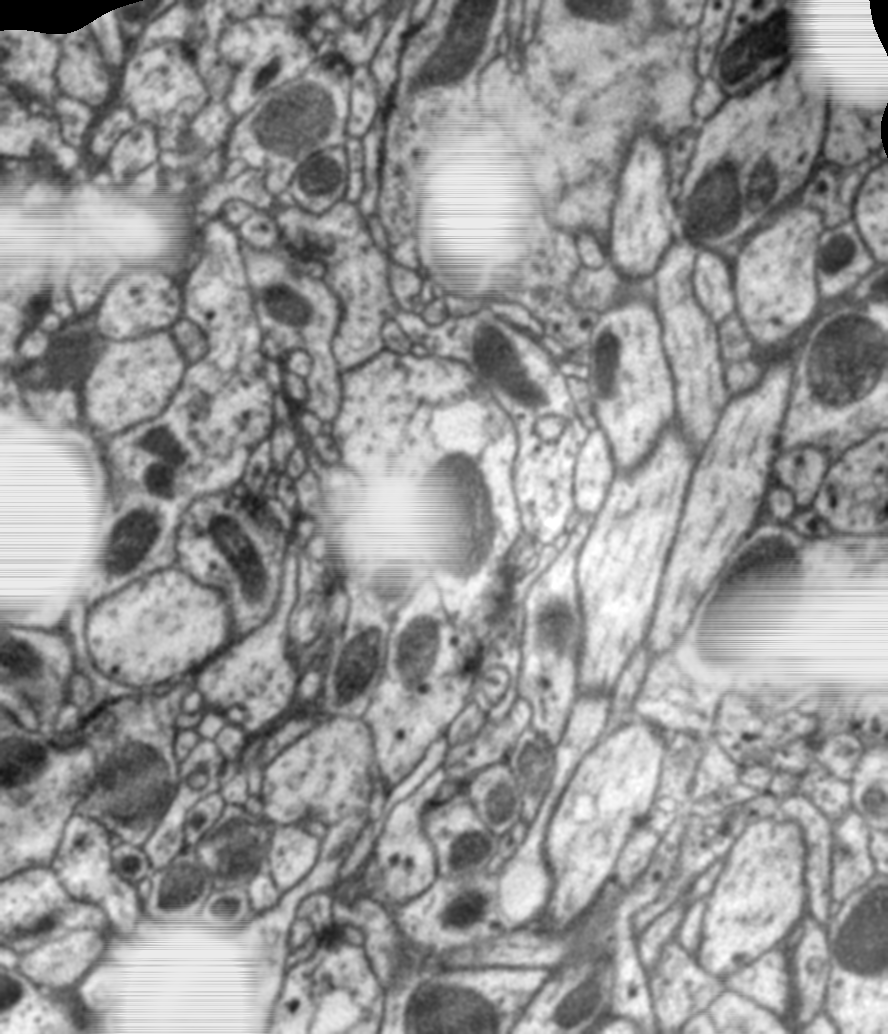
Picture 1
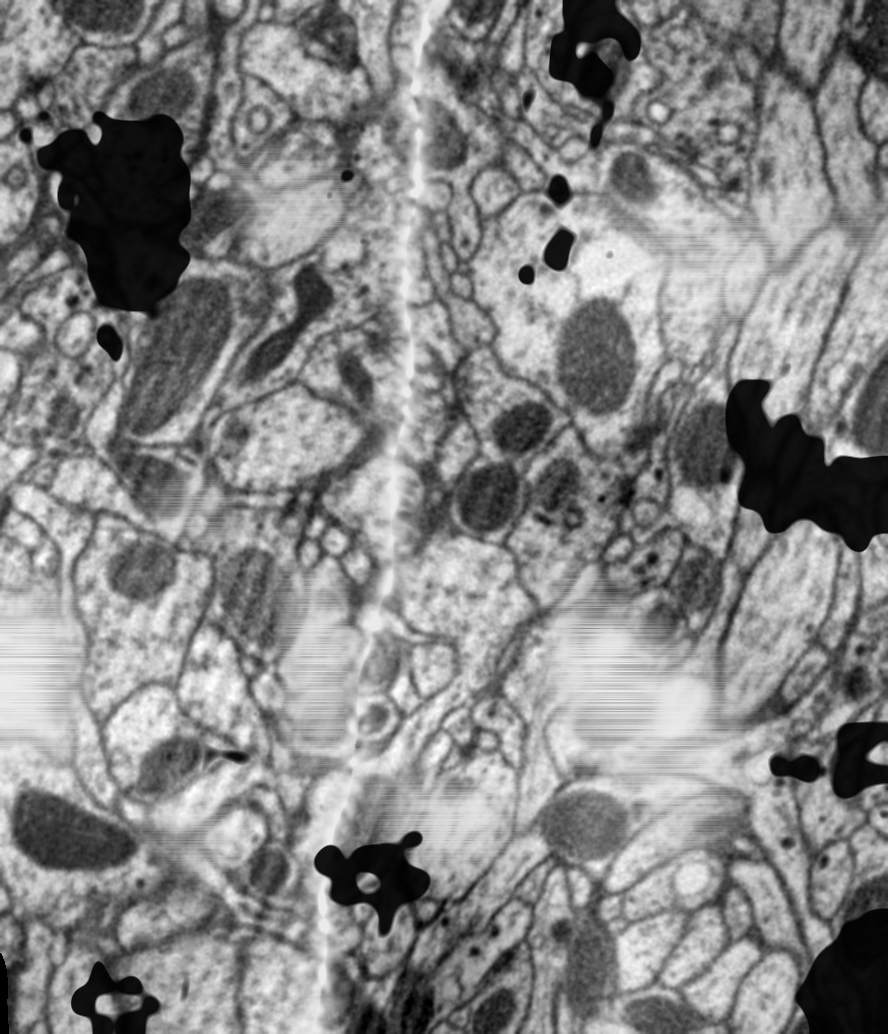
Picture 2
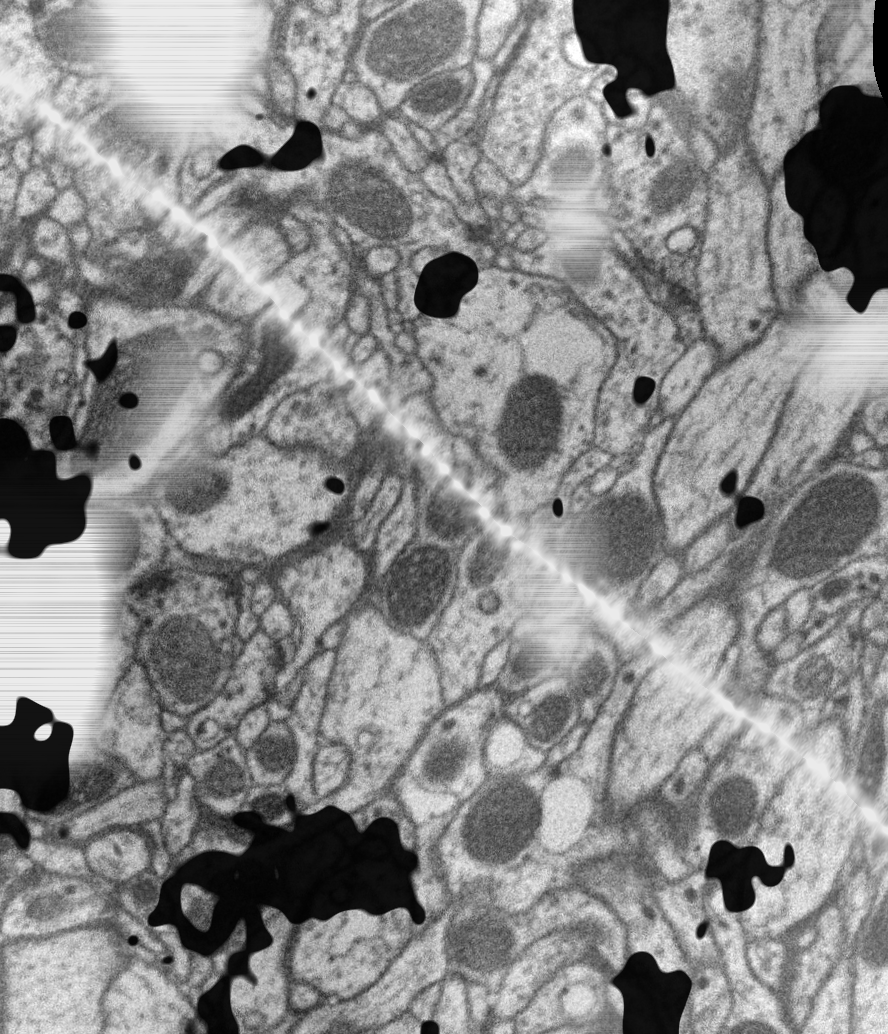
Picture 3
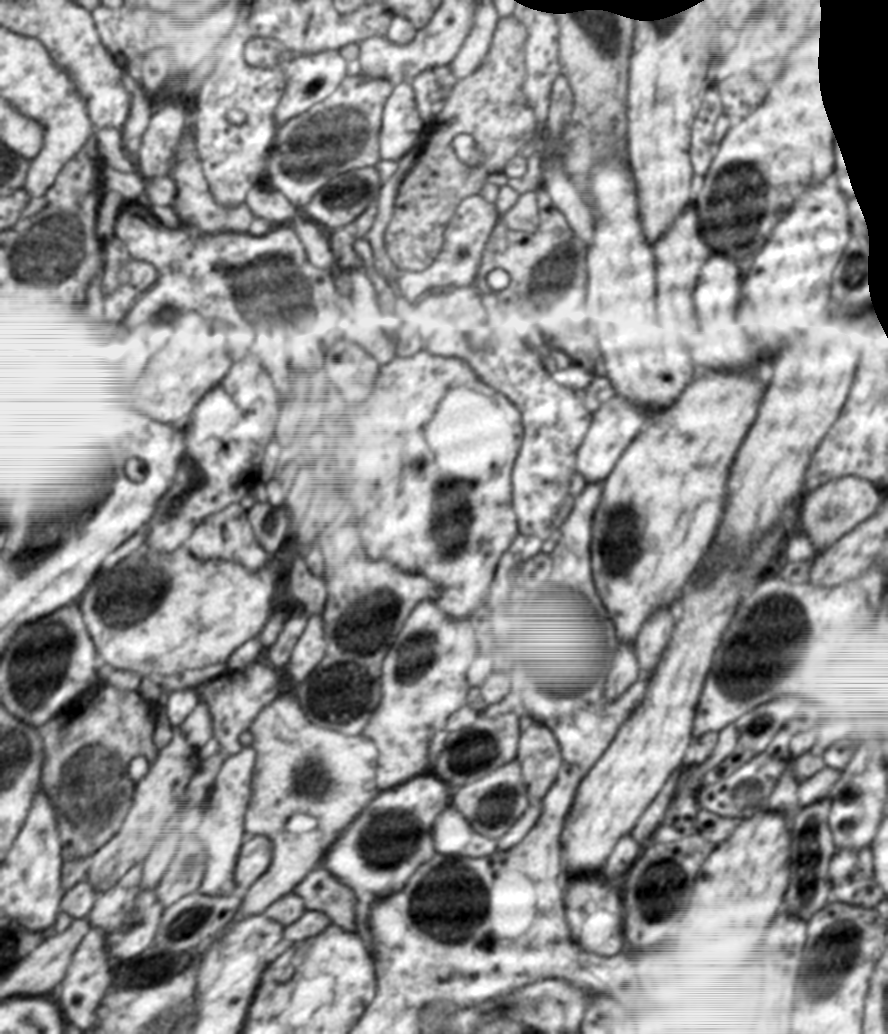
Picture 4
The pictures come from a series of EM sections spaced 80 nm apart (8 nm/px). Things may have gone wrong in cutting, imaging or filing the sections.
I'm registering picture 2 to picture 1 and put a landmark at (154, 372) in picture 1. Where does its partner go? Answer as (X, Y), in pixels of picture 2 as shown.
(307, 219)

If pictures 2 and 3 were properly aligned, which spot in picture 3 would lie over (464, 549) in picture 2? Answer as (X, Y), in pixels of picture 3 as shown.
(385, 647)

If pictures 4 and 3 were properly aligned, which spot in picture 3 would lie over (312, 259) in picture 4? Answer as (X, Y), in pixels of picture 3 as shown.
(405, 158)

